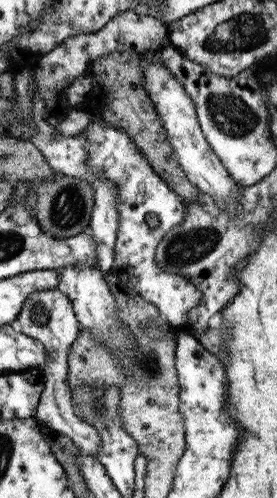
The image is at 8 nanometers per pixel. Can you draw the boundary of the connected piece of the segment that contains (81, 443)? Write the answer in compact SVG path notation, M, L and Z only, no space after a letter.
M58 288L35 292L24 302L20 314L16 317L16 322L20 324L22 334L41 342L44 345L44 350L48 352L48 361L43 366L46 388L44 388L44 392L40 396L40 404L36 409L34 419L41 422L42 426L52 428L68 436L83 454L98 457L101 451L102 438L100 438L100 434L96 432L94 426L86 424L78 418L72 400L72 389L68 385L68 372L70 372L70 366L68 365L69 350L81 333L72 302Z

